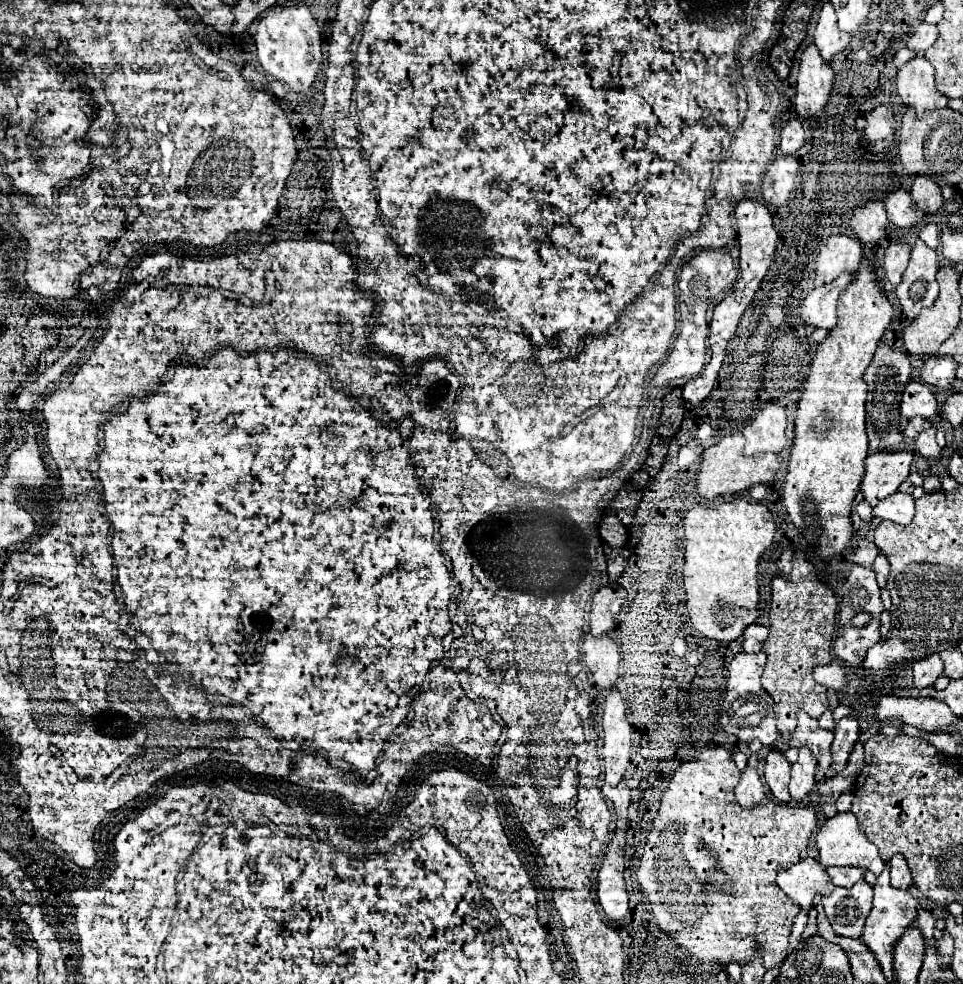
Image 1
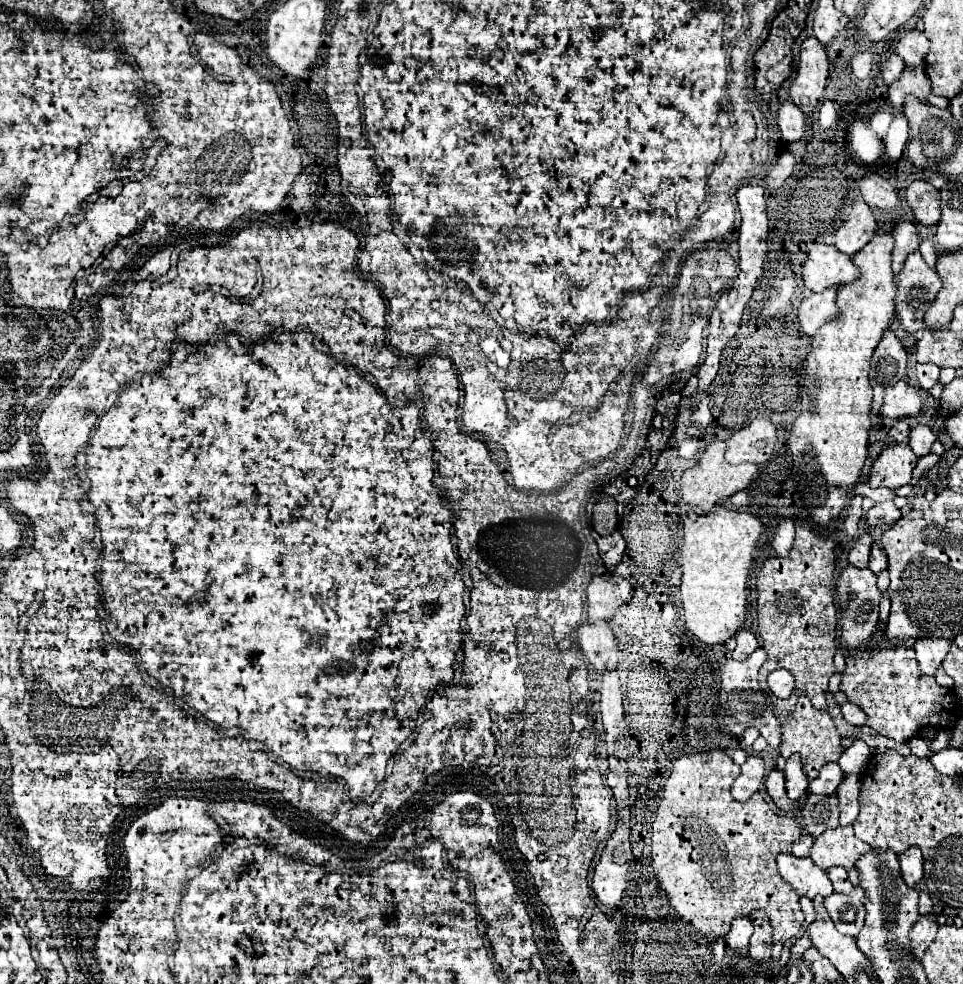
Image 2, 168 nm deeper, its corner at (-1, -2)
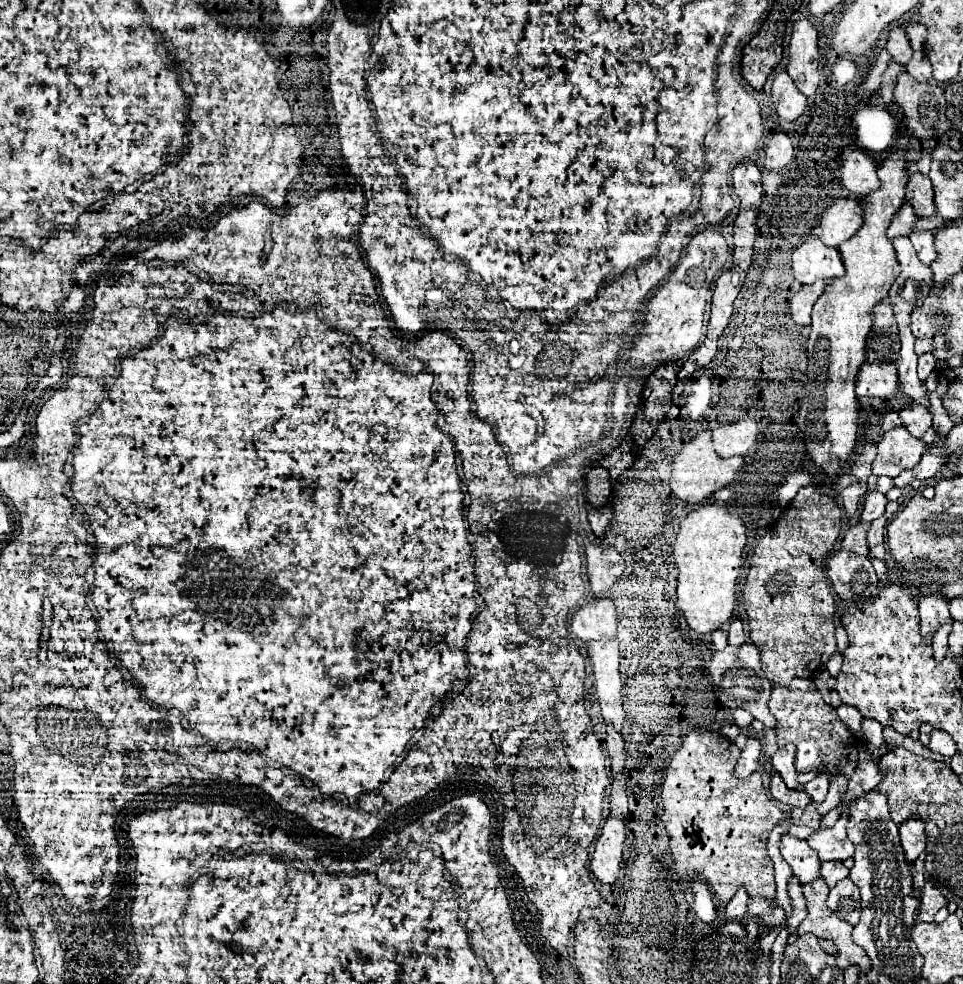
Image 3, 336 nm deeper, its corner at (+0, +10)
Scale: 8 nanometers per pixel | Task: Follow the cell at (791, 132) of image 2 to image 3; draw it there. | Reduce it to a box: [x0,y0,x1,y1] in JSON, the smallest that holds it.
[773,71,807,121]

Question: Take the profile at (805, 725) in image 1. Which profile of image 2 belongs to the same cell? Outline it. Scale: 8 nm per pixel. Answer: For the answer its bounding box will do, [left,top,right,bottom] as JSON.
[780,697,842,779]

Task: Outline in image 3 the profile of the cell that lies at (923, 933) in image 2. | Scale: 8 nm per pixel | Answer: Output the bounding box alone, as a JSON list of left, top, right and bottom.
[919,881,947,921]

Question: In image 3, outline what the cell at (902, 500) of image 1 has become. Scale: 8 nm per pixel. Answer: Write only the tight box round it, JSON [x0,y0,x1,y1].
[861,491,887,521]

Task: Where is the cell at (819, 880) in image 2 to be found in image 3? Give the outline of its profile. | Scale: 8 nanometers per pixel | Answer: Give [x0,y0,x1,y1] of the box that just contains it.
[781,833,821,883]

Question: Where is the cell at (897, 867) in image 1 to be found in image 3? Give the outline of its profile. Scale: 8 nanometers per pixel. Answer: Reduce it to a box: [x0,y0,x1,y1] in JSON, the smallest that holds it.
[899,815,925,863]

